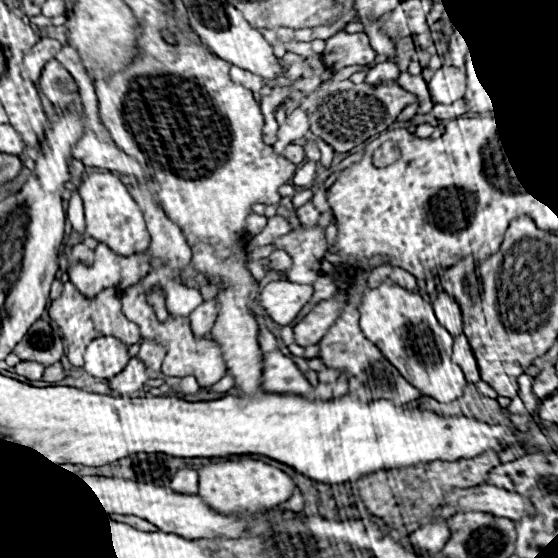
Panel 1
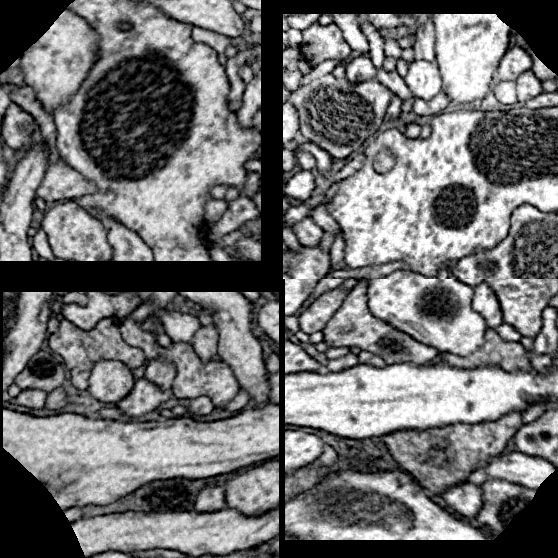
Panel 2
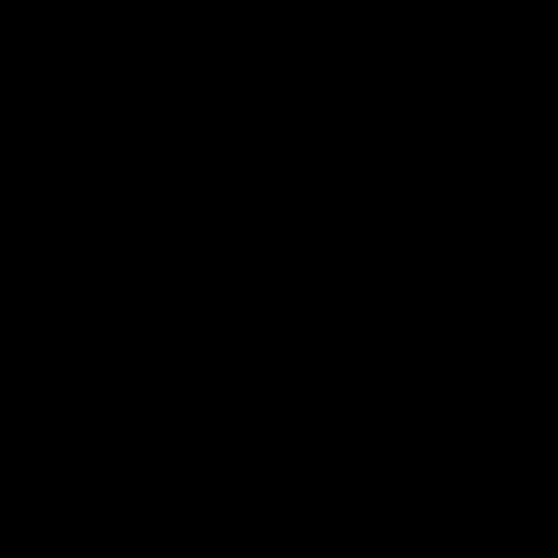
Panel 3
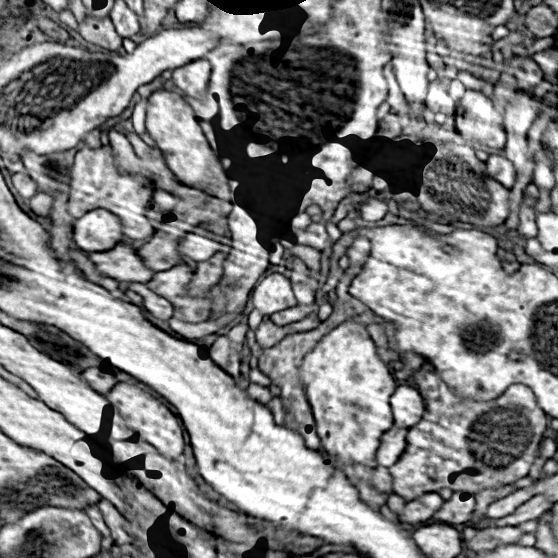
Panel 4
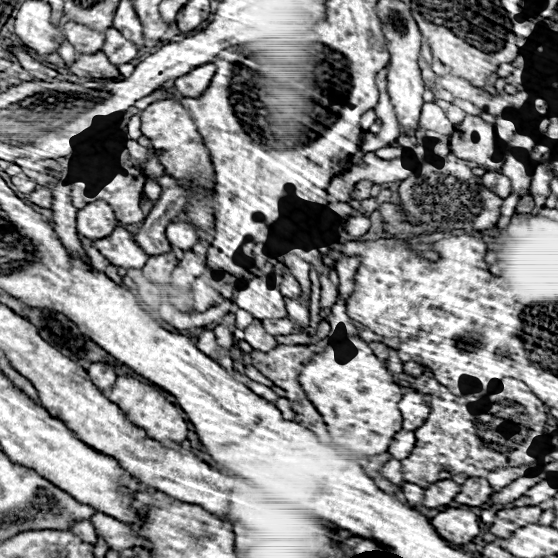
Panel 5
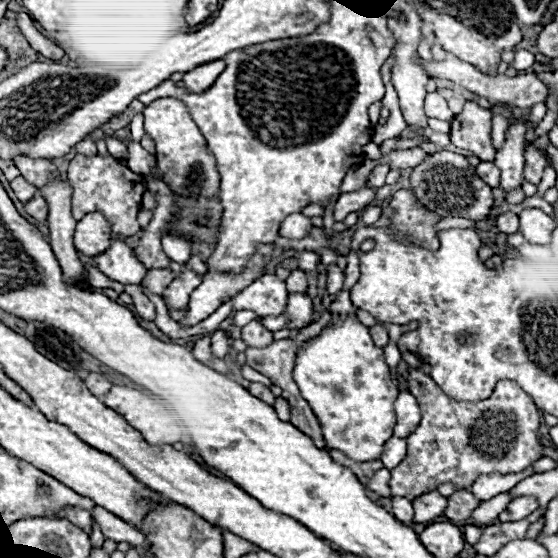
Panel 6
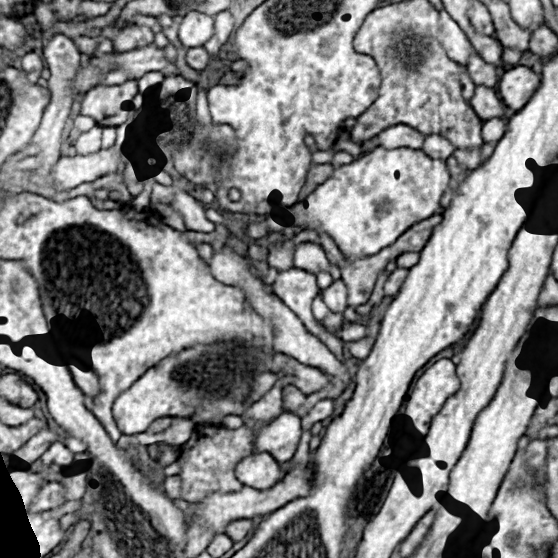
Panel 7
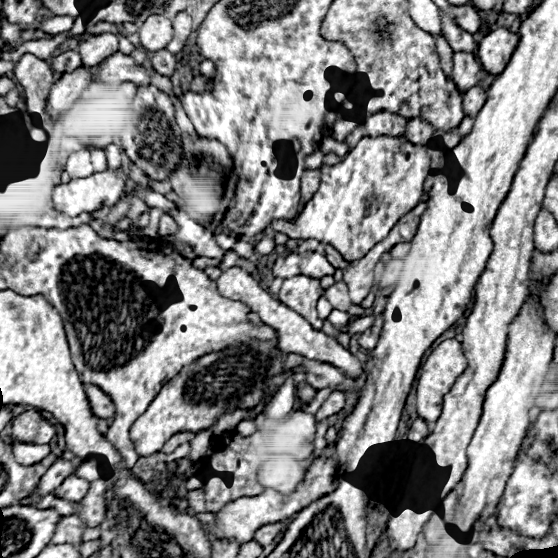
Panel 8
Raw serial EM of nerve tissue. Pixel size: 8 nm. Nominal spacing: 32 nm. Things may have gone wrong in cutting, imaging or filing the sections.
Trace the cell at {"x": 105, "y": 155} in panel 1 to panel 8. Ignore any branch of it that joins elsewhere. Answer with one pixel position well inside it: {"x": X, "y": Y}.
{"x": 101, "y": 405}

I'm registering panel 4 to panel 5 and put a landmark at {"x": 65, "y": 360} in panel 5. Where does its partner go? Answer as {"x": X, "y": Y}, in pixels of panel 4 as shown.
{"x": 58, "y": 364}

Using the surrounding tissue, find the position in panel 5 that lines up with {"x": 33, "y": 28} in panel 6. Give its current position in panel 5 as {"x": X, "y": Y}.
{"x": 26, "y": 54}

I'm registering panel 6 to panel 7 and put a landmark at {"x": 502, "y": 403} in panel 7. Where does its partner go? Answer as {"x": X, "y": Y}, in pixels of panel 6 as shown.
{"x": 130, "y": 486}

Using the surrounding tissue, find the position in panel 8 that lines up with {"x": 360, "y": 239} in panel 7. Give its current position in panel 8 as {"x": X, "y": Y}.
{"x": 355, "y": 239}

